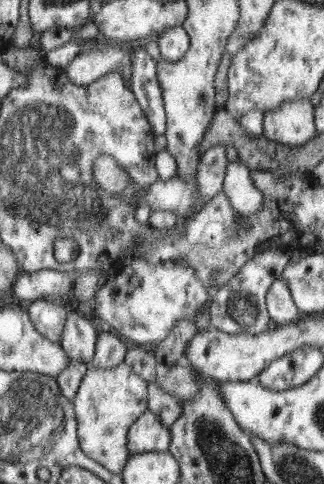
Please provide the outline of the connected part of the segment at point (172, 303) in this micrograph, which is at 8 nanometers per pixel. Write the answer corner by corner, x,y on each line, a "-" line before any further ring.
139,261
121,267
120,274
111,278
92,297
93,313
97,314
102,321
106,321
120,337
126,338
126,342
133,345
156,345
172,333
180,321
192,321
196,324
200,309
204,309
210,299
208,285
200,282
196,269
184,268
180,264
165,263
164,265
152,265
152,261

